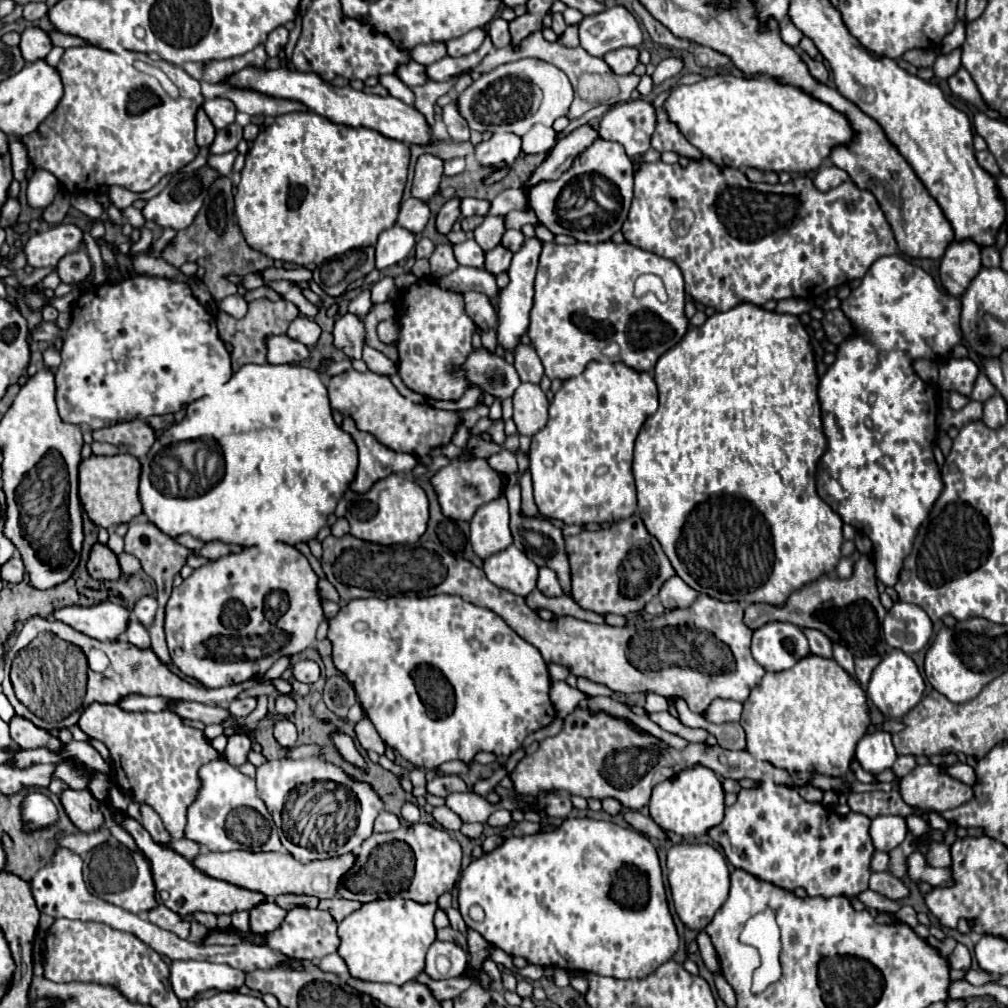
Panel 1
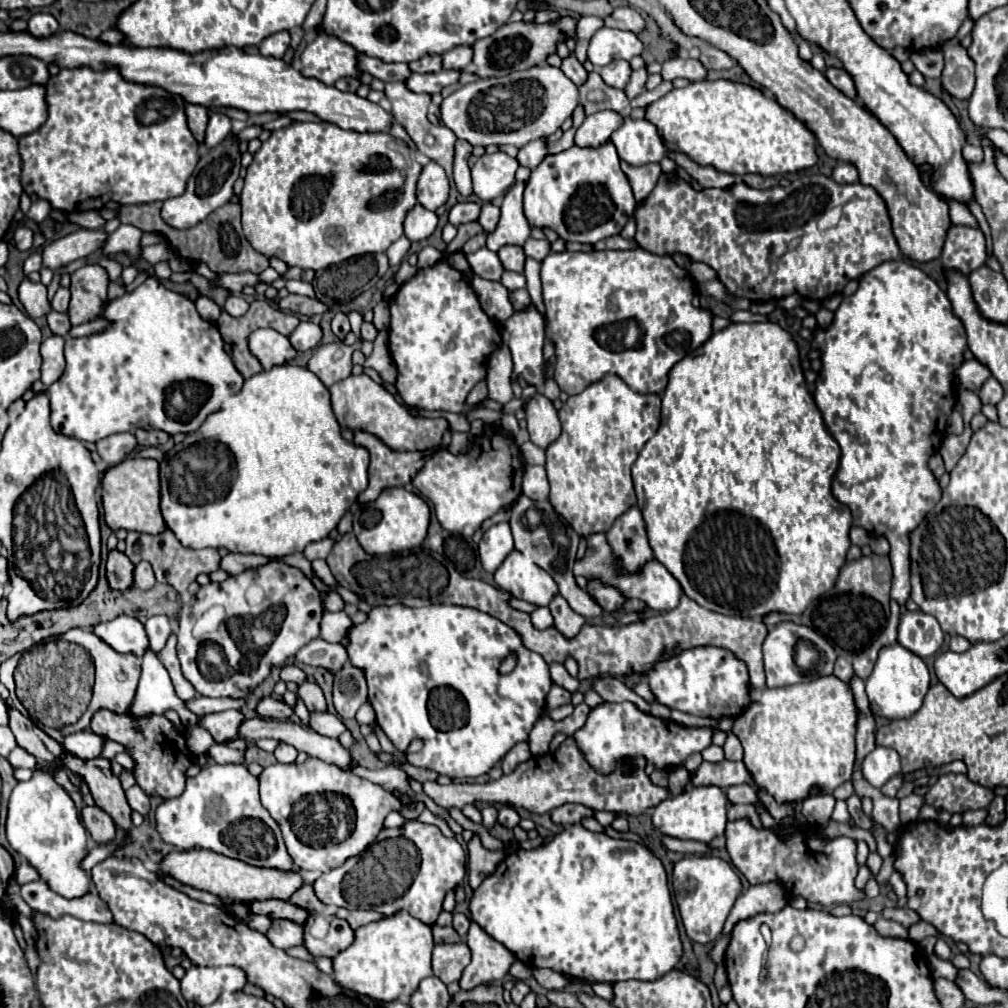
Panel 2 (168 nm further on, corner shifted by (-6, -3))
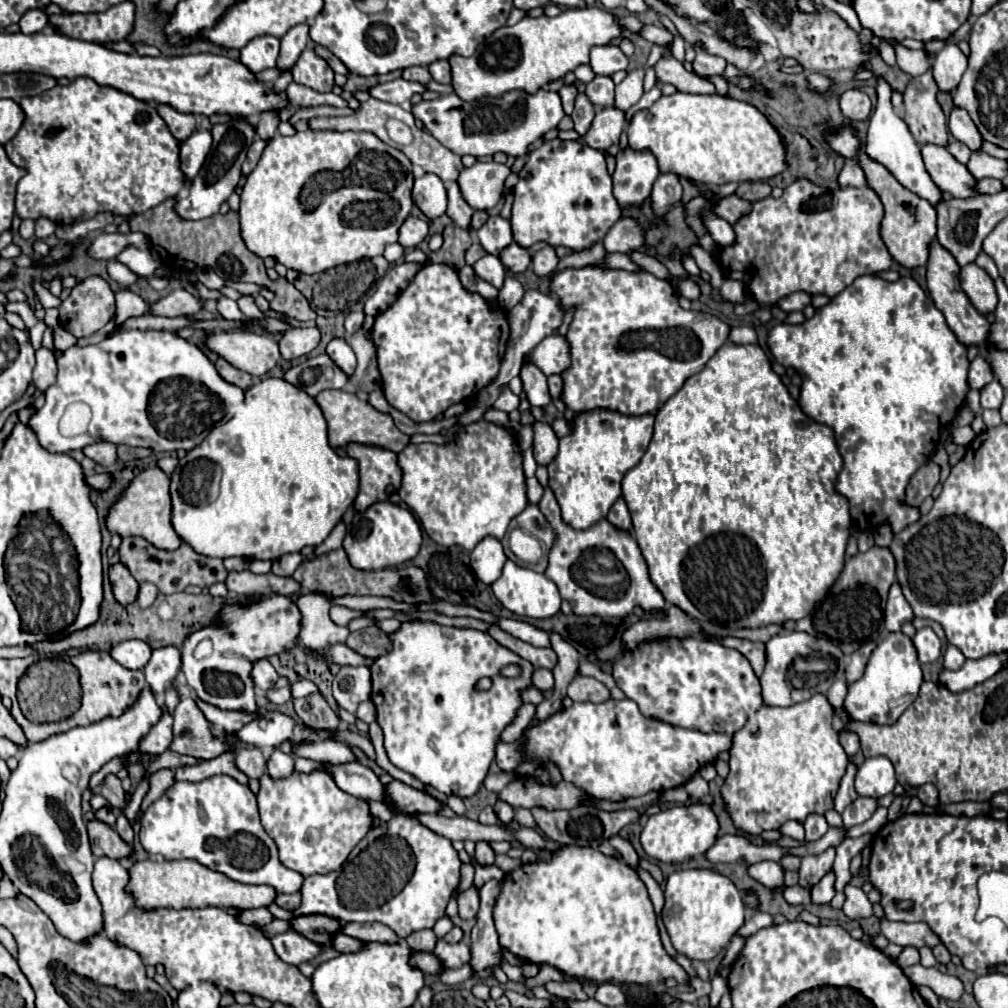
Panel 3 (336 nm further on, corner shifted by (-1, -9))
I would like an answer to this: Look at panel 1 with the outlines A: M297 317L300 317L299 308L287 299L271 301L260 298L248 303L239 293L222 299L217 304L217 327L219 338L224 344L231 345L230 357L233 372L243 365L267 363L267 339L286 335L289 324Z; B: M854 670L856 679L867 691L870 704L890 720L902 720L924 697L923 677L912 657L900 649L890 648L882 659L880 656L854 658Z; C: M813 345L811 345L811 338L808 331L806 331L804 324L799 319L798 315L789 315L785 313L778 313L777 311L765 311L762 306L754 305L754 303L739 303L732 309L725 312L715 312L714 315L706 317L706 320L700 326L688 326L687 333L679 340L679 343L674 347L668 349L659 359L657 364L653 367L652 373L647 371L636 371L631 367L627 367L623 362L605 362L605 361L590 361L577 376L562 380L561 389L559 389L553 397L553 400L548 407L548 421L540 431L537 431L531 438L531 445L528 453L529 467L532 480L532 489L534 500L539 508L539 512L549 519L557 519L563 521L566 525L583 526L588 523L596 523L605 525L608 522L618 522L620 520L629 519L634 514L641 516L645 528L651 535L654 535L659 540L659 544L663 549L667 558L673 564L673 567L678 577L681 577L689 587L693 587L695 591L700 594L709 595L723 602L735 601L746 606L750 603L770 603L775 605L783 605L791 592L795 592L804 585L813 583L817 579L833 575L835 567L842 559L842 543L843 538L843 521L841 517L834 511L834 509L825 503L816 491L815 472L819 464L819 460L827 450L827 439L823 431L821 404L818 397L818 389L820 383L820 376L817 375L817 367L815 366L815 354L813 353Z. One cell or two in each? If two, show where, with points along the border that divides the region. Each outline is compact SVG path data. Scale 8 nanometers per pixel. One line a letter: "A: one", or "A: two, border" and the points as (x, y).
A: two, border (248, 303), (246, 313), (241, 318), (236, 318), (223, 310), (217, 311)
B: two, border (881, 659), (874, 667), (870, 674), (870, 679), (864, 688)
C: two, border (651, 373), (657, 387), (657, 408), (640, 426), (633, 445), (632, 474), (637, 512)

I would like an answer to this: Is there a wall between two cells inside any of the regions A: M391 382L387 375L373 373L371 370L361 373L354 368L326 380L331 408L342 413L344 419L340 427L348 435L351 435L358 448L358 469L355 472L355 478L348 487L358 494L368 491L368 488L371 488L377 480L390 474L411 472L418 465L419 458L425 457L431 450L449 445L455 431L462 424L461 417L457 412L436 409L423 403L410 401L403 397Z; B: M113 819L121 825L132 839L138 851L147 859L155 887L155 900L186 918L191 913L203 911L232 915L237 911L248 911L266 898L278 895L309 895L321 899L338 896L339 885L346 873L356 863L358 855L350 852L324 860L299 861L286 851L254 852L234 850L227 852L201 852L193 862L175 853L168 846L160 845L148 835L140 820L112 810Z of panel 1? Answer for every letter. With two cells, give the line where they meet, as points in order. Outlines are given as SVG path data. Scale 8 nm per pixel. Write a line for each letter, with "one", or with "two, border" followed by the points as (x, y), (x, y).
A: two, border (344, 416), (348, 415), (361, 430), (370, 432), (385, 446), (418, 458)
B: two, border (191, 862), (200, 870), (215, 878), (226, 880), (249, 890), (255, 890), (266, 897)

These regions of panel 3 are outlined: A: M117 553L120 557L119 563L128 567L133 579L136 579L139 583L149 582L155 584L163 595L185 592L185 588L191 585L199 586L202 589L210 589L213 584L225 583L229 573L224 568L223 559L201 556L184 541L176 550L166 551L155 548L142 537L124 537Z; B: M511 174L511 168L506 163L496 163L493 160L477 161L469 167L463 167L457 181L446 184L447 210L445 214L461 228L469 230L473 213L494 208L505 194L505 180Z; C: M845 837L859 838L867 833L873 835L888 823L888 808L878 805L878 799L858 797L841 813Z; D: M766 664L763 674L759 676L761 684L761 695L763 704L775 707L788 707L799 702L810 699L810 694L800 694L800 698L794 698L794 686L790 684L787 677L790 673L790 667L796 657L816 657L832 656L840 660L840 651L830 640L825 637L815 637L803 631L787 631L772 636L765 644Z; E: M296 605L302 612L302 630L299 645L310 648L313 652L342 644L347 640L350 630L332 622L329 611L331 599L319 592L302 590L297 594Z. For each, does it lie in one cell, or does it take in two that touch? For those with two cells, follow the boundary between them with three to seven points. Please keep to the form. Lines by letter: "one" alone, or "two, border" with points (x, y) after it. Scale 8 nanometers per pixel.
A: one
B: two, border (457, 180), (461, 196), (475, 210)
C: two, border (879, 806), (867, 819), (846, 829)
D: one
E: one

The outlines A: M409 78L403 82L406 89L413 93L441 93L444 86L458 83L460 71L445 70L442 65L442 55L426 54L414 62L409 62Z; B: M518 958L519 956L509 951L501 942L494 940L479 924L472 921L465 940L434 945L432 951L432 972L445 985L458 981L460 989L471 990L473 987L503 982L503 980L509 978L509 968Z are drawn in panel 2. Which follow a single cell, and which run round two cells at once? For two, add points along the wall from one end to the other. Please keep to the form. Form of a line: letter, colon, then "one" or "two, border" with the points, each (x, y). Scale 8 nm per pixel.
A: two, border (444, 69), (435, 72), (412, 73)
B: two, border (465, 940), (466, 946), (469, 949), (470, 959), (462, 970), (459, 980)

